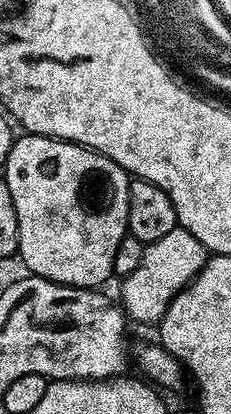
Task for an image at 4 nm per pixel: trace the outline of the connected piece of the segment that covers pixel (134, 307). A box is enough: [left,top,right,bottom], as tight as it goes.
[119,228,210,324]

